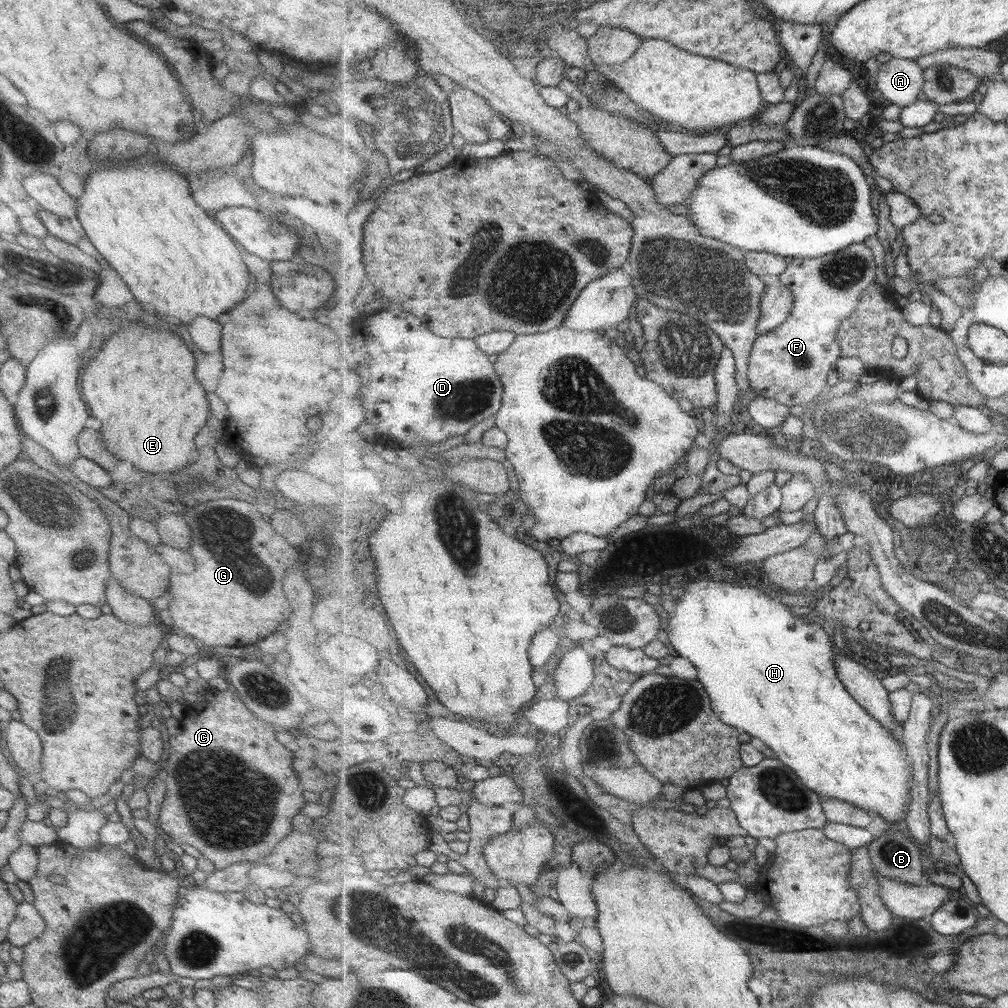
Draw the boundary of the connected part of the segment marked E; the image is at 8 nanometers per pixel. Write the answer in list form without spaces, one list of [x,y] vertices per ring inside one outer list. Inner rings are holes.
[[[131,326],[111,336],[86,363],[81,376],[81,394],[89,414],[101,422],[97,431],[108,452],[119,461],[131,462],[143,476],[189,471],[194,460],[192,452],[196,450],[193,438],[205,424],[209,406],[203,388],[193,376],[195,362],[185,344],[175,334]]]

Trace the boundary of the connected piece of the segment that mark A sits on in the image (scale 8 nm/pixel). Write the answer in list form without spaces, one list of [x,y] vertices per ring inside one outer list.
[[[894,57],[879,66],[874,81],[882,95],[892,105],[901,108],[919,101],[919,96],[927,83],[924,69],[917,61]]]

